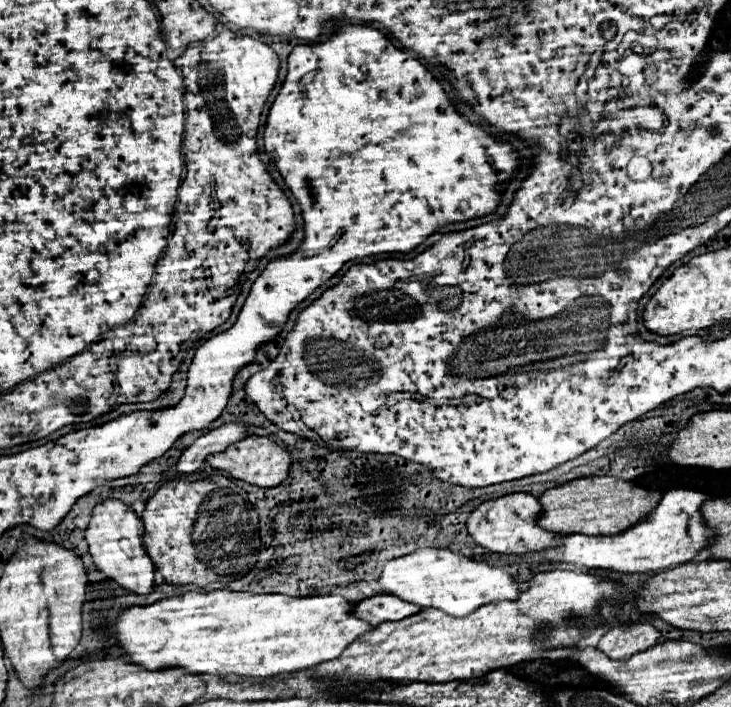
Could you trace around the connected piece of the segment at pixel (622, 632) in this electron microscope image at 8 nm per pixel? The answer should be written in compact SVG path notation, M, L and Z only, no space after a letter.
M636 621L630 625L618 625L606 631L598 649L610 659L628 659L634 653L646 651L660 641L660 631L648 621Z

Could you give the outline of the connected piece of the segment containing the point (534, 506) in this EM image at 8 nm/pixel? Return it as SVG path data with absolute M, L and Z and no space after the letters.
M512 493L500 499L492 499L482 503L468 519L466 527L470 531L470 537L476 545L488 549L490 553L504 553L504 555L526 555L526 553L538 553L546 547L558 547L562 543L560 533L546 531L538 527L538 517L542 513L540 501L530 493Z

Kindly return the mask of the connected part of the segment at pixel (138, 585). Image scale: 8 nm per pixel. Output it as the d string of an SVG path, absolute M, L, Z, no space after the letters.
M108 499L94 507L90 527L86 529L86 541L94 565L108 579L116 581L122 589L136 595L148 595L154 589L154 563L150 561L146 547L142 545L142 537L144 537L142 519L122 501Z

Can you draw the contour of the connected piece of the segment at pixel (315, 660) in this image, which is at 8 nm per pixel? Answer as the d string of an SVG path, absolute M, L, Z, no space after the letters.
M228 589L210 593L188 591L180 597L162 599L148 607L130 607L120 613L114 633L124 653L136 665L146 669L186 669L190 673L236 675L236 677L274 677L316 667L324 661L340 657L340 653L360 635L372 629L370 623L352 615L354 603L340 595L318 597L286 597L286 595L252 595Z

